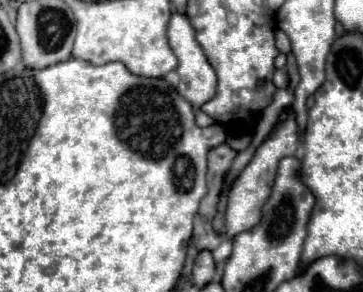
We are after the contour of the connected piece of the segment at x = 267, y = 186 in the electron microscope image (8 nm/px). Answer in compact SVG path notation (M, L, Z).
M290 110L290 116L286 122L280 122L272 134L266 138L266 142L262 142L262 146L256 150L254 158L250 160L250 164L240 172L238 180L234 182L230 194L228 194L228 206L226 206L226 236L230 240L234 240L236 234L250 230L252 226L256 226L256 222L260 222L262 218L262 206L268 200L270 192L272 192L272 184L276 178L276 168L278 162L288 156L294 154L298 146L298 126L294 120L294 114Z

